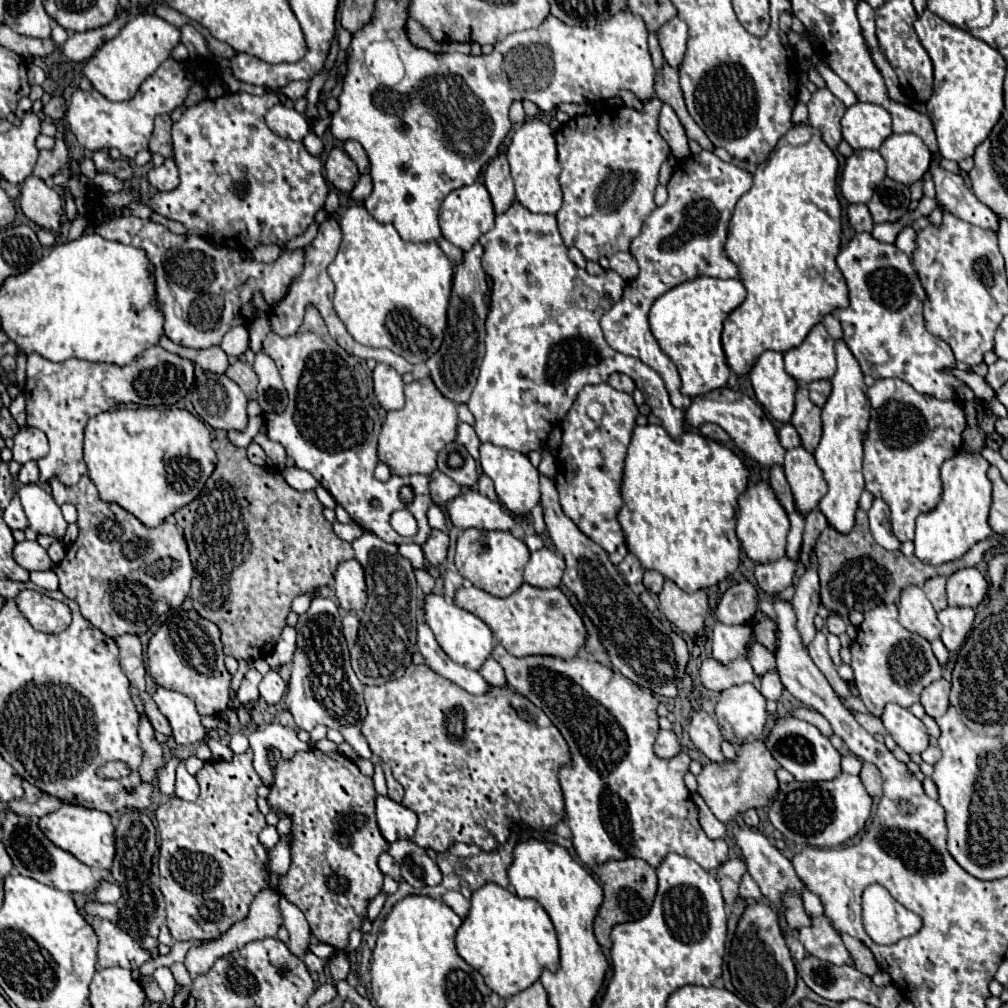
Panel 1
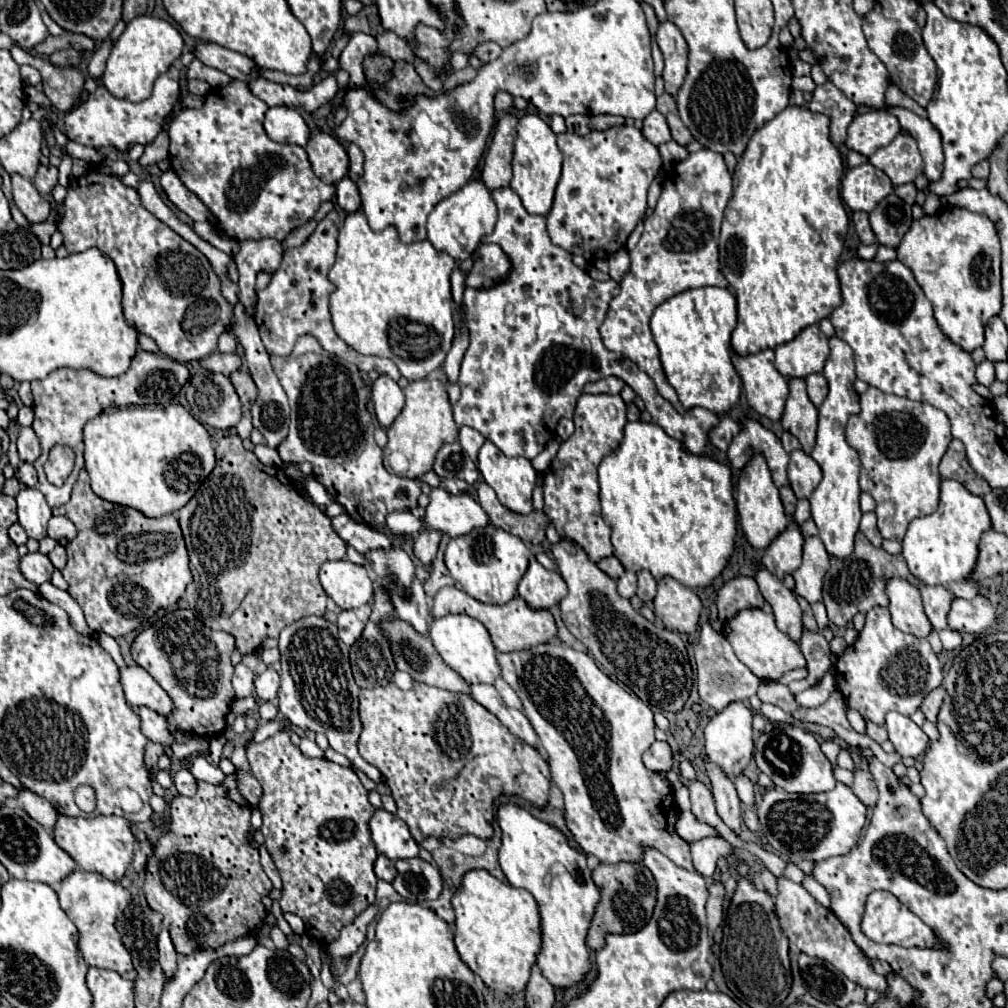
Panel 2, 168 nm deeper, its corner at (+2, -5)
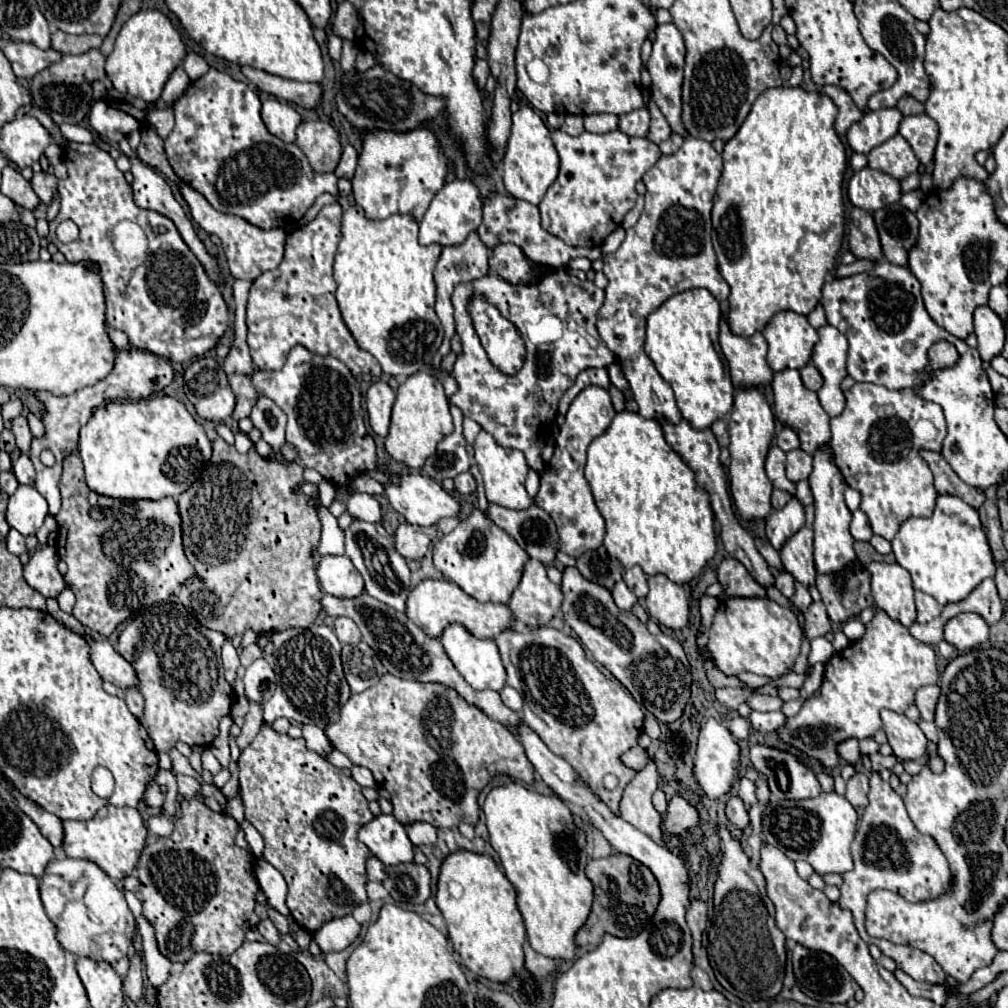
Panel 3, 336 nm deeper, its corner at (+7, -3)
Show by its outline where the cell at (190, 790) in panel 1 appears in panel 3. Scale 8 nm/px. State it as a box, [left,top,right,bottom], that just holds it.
[176,775,200,799]

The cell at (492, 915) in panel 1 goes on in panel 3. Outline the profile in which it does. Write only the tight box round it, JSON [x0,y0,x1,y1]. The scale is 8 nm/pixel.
[436,851,526,983]

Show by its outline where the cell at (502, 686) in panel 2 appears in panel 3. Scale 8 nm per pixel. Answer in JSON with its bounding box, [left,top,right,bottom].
[498,687,522,713]

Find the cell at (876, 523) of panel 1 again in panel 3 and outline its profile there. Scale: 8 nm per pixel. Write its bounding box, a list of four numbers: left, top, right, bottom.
[850,511,874,541]

